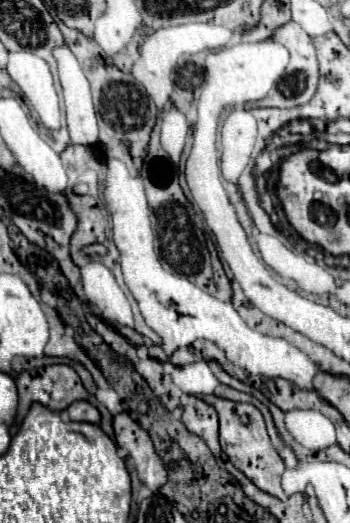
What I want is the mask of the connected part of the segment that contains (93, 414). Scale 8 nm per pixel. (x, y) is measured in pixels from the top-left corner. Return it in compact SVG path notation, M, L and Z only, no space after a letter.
M74 402L72 406L68 406L68 416L70 420L76 422L90 422L90 424L100 424L100 412L96 406L92 406L90 402Z

